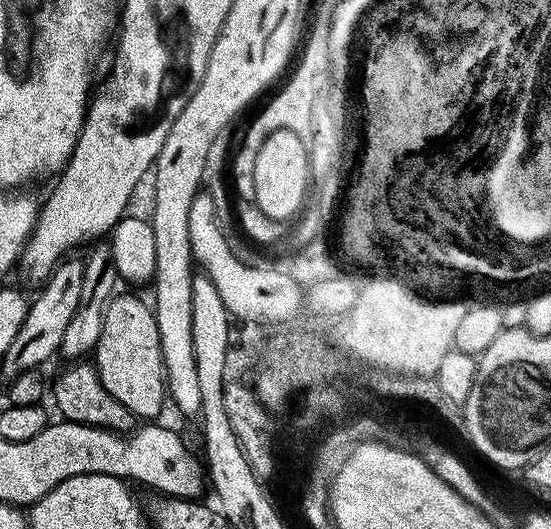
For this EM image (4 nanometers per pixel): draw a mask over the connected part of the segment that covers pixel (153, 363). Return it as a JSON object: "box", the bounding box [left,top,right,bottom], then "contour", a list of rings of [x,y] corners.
{"box":[95,293,167,419],"contour":[[[118,293],[109,301],[103,316],[103,332],[97,341],[95,365],[103,388],[107,388],[107,392],[111,392],[111,396],[115,396],[115,400],[119,400],[119,404],[126,406],[138,419],[156,419],[162,406],[167,402],[167,383],[165,363],[161,361],[157,315],[153,313],[152,305],[146,299],[144,302],[143,299],[136,298],[133,294]]]}

